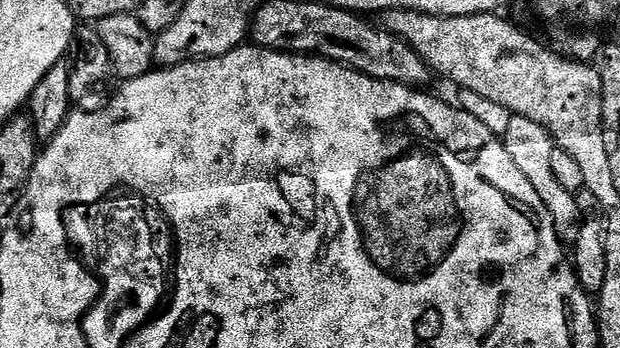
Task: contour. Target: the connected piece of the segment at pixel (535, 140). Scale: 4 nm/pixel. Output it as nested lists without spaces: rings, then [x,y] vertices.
[[[510,115],[509,119],[504,121],[504,132],[503,143],[511,162],[515,162],[515,166],[519,166],[519,174],[523,174],[523,178],[527,178],[527,182],[531,182],[539,204],[549,211],[549,216],[553,219],[550,220],[551,226],[557,237],[561,239],[562,245],[573,246],[580,236],[583,225],[581,208],[577,205],[578,197],[559,186],[551,170],[551,154],[555,145],[549,131],[543,126],[539,126],[539,122],[531,122],[531,118]]]

